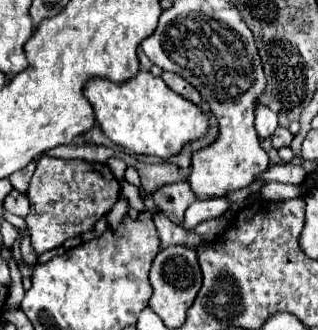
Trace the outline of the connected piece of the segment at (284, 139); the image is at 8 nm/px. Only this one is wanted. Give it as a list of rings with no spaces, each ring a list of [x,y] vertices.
[[[277,127],[275,133],[273,133],[273,137],[271,137],[271,143],[273,143],[275,149],[279,149],[283,145],[291,145],[291,141],[293,141],[293,135],[285,127]]]

